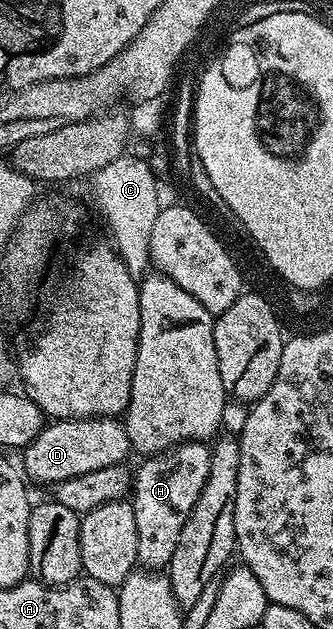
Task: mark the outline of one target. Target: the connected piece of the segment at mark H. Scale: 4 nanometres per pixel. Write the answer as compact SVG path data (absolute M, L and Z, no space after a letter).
M188 440L186 444L176 444L166 452L148 455L147 460L133 472L133 483L129 503L137 518L137 558L138 567L143 570L163 570L170 565L173 550L181 542L181 530L189 522L197 498L209 478L210 447L201 440Z

